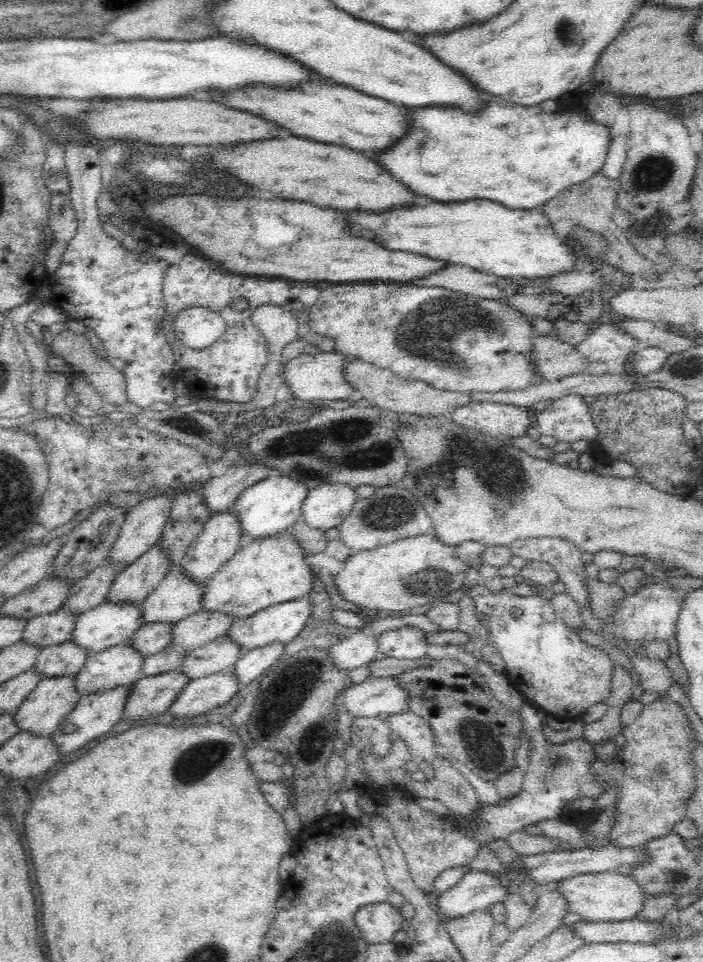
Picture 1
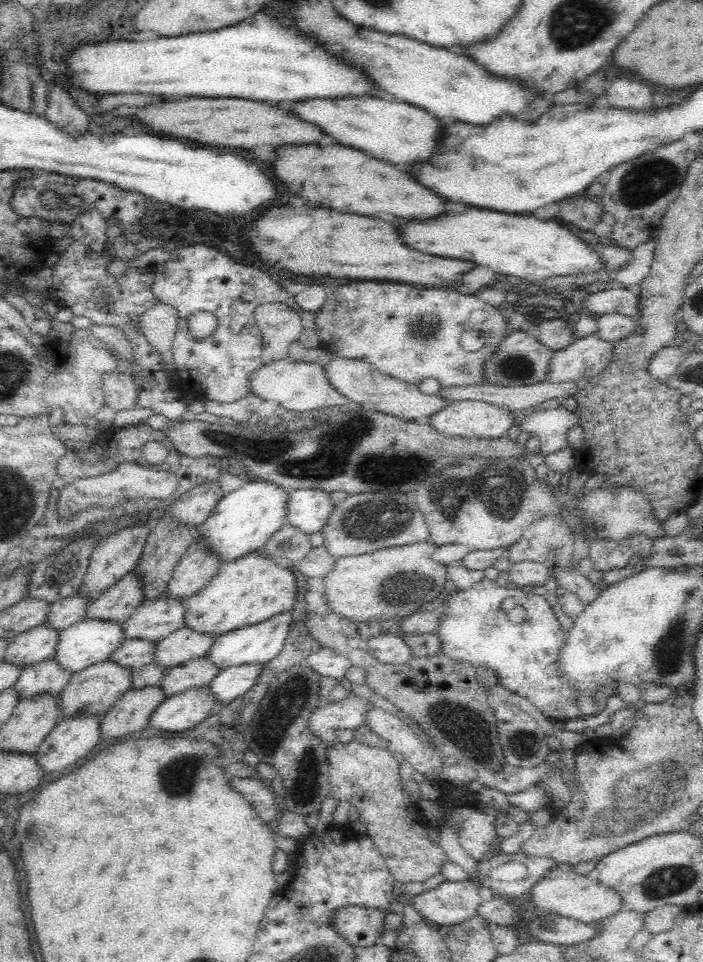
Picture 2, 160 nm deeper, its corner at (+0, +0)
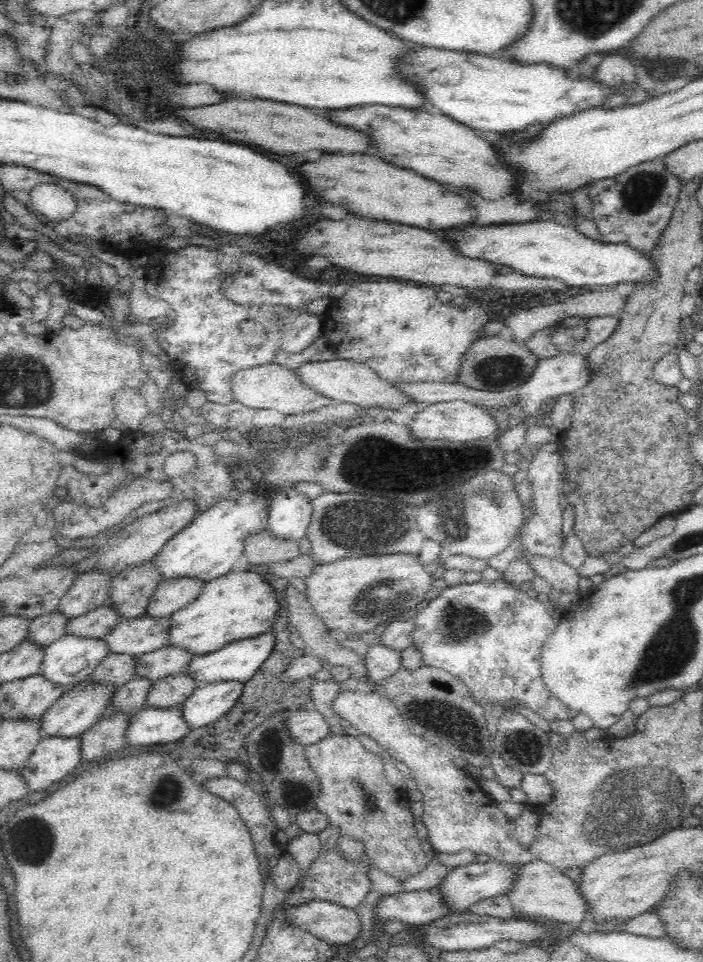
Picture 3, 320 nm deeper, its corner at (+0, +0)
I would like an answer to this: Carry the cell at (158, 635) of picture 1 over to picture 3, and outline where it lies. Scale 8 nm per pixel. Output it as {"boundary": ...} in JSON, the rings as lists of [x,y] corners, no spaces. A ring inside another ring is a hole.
{"boundary":[[[107,654],[94,672],[87,676],[78,685],[86,683],[100,683],[106,686],[120,686],[134,678],[134,660],[136,657],[128,654]]]}

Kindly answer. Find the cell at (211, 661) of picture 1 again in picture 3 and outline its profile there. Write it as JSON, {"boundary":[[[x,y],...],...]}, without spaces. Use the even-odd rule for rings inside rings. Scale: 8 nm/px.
{"boundary":[[[176,673],[165,679],[154,681],[148,694],[145,706],[150,708],[174,708],[180,706],[197,687],[194,679],[186,673]]]}

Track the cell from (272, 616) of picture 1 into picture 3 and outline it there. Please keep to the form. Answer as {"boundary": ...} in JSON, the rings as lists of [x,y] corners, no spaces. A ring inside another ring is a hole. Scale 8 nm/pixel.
{"boundary":[[[266,632],[262,636],[240,640],[234,644],[228,644],[224,648],[205,655],[193,656],[185,667],[184,673],[194,679],[197,686],[206,683],[217,683],[218,681],[234,681],[245,683],[257,670],[260,664],[270,656],[275,637],[272,632]]]}

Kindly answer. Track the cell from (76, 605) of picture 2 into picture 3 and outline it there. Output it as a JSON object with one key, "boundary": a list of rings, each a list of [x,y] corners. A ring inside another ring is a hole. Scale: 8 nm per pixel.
{"boundary":[[[58,611],[39,616],[28,624],[26,641],[46,648],[65,634],[66,617]]]}

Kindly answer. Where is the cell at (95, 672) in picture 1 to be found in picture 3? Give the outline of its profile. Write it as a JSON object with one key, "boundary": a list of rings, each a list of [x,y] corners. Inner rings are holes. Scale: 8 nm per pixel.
{"boundary":[[[76,683],[70,690],[66,690],[60,698],[40,718],[40,734],[44,737],[73,737],[80,736],[84,731],[92,728],[100,718],[105,716],[105,708],[114,696],[117,686],[100,683]]]}

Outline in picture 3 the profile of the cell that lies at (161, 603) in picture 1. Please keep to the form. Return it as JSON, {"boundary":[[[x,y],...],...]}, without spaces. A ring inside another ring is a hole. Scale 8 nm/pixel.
{"boundary":[[[140,615],[121,620],[103,638],[106,642],[106,654],[140,656],[166,645],[168,632],[168,617],[154,619]]]}

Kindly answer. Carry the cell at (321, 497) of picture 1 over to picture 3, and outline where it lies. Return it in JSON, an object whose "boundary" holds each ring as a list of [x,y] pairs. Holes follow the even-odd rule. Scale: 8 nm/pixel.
{"boundary":[[[292,488],[272,491],[267,509],[267,532],[277,540],[298,541],[306,535],[311,513],[311,500]]]}

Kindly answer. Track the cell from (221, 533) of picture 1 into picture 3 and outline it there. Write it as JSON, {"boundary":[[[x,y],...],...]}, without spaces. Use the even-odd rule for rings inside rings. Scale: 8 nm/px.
{"boundary":[[[178,577],[159,583],[159,587],[150,596],[144,615],[154,619],[169,617],[198,598],[204,581],[190,577]]]}

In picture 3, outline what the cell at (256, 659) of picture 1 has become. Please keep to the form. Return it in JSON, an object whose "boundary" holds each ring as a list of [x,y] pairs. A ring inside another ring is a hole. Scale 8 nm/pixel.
{"boundary":[[[218,681],[197,686],[180,705],[182,719],[193,731],[222,718],[240,698],[244,683]]]}

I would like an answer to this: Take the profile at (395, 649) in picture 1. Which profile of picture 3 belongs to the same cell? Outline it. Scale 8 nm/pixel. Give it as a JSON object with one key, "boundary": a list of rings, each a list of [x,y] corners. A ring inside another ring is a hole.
{"boundary":[[[376,644],[376,646],[369,647],[364,659],[366,669],[366,676],[363,679],[364,686],[367,687],[367,692],[374,692],[380,683],[398,672],[402,657],[401,652],[382,644]]]}

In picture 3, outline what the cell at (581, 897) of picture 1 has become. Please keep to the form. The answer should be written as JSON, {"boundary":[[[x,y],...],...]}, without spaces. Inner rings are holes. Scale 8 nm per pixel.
{"boundary":[[[538,859],[518,865],[518,870],[514,872],[514,884],[510,884],[510,890],[506,890],[504,895],[510,899],[518,916],[523,918],[566,922],[576,926],[587,918],[586,901],[582,899],[576,883],[559,868]]]}

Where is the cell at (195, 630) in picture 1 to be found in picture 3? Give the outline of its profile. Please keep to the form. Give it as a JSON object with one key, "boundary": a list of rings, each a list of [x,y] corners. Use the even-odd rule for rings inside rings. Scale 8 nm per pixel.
{"boundary":[[[164,645],[162,648],[141,654],[134,660],[134,677],[154,682],[176,673],[182,673],[192,660],[190,651]]]}

